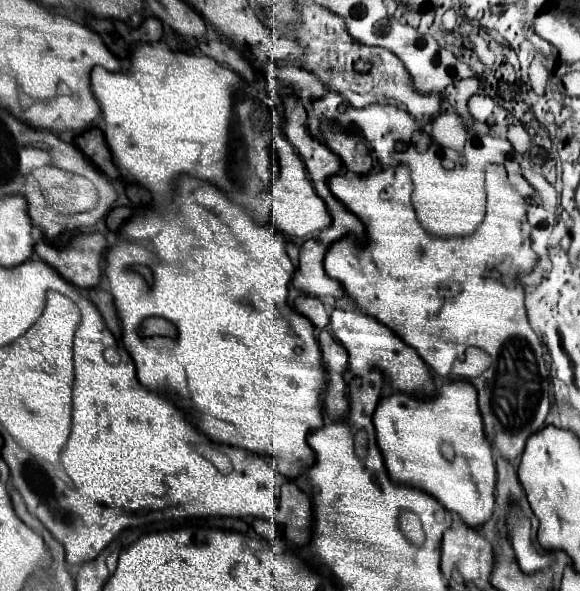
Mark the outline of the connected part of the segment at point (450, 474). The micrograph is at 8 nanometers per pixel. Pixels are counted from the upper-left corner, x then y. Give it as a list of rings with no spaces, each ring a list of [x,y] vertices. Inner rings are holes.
[[[442,383],[438,393],[430,399],[418,399],[406,393],[382,397],[374,411],[374,425],[378,427],[378,447],[394,483],[428,491],[428,495],[436,497],[444,507],[454,507],[470,527],[478,527],[494,515],[496,463],[492,443],[488,443],[484,433],[472,383]],[[444,445],[452,445],[452,461],[444,459]]]

